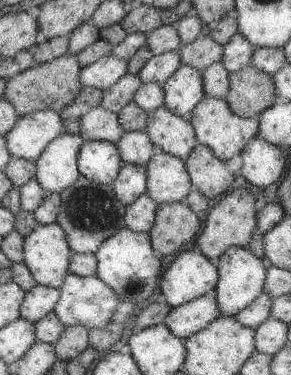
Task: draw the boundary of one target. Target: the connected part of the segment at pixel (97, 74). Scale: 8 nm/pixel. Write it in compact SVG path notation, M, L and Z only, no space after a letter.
M110 54L101 56L90 64L83 66L78 72L78 82L82 87L106 90L126 73L127 60Z

